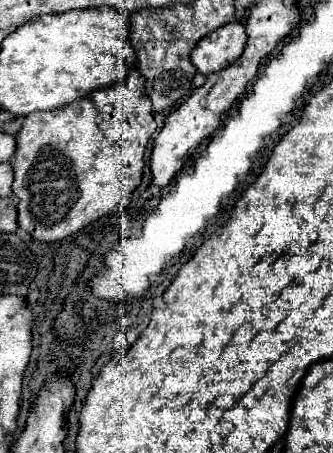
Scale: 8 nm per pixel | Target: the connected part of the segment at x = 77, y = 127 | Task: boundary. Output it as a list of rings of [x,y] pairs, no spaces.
[[[130,70],[124,82],[100,88],[60,110],[28,114],[16,136],[18,148],[12,160],[12,190],[18,198],[18,226],[34,240],[52,244],[106,216],[126,198],[130,198],[140,184],[146,144],[154,130],[156,122],[152,116],[152,106],[144,90],[144,78],[138,74],[138,70]]]

